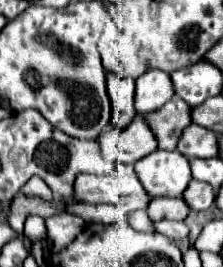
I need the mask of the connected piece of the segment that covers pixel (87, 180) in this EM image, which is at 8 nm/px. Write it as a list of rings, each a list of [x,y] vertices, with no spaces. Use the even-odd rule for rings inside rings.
[[[107,161],[107,174],[80,174],[74,182],[74,198],[86,204],[112,204],[126,212],[144,210],[150,204],[150,194],[138,182],[134,164]]]

